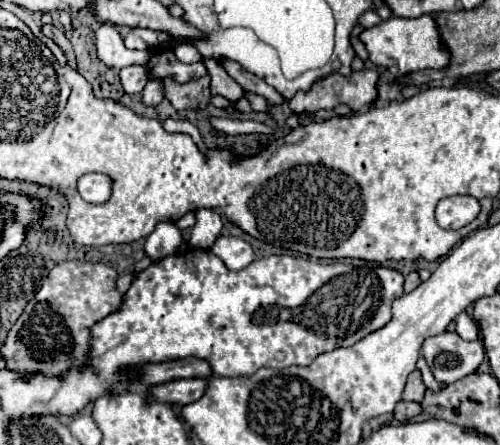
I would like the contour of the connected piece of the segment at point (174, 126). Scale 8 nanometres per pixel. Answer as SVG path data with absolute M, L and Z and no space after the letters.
M166 119L164 121L164 129L168 133L186 133L186 135L190 135L192 141L196 143L196 147L200 149L200 153L206 153L206 145L202 143L198 129L190 121L186 121L186 119Z

